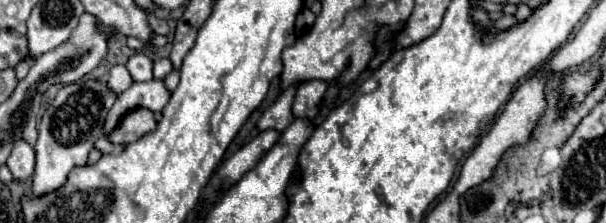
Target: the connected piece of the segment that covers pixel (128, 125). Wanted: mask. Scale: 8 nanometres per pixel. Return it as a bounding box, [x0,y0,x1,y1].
[107,108,157,146]

